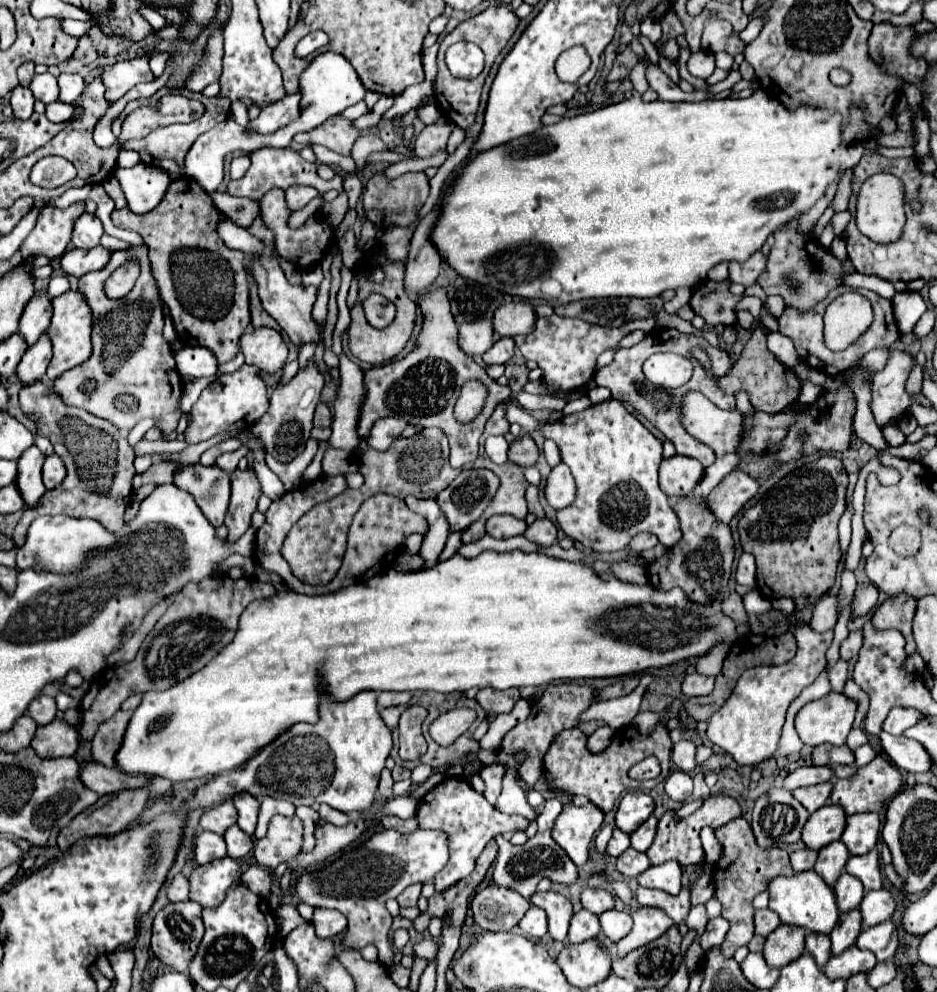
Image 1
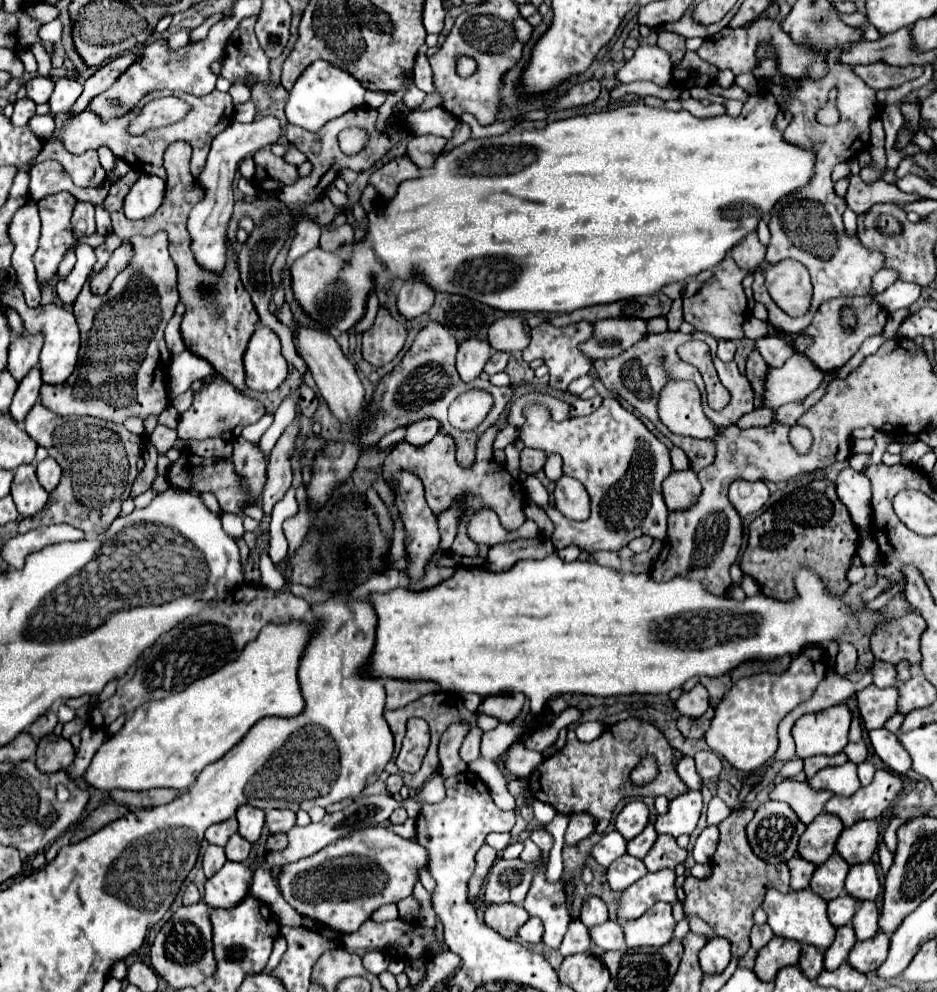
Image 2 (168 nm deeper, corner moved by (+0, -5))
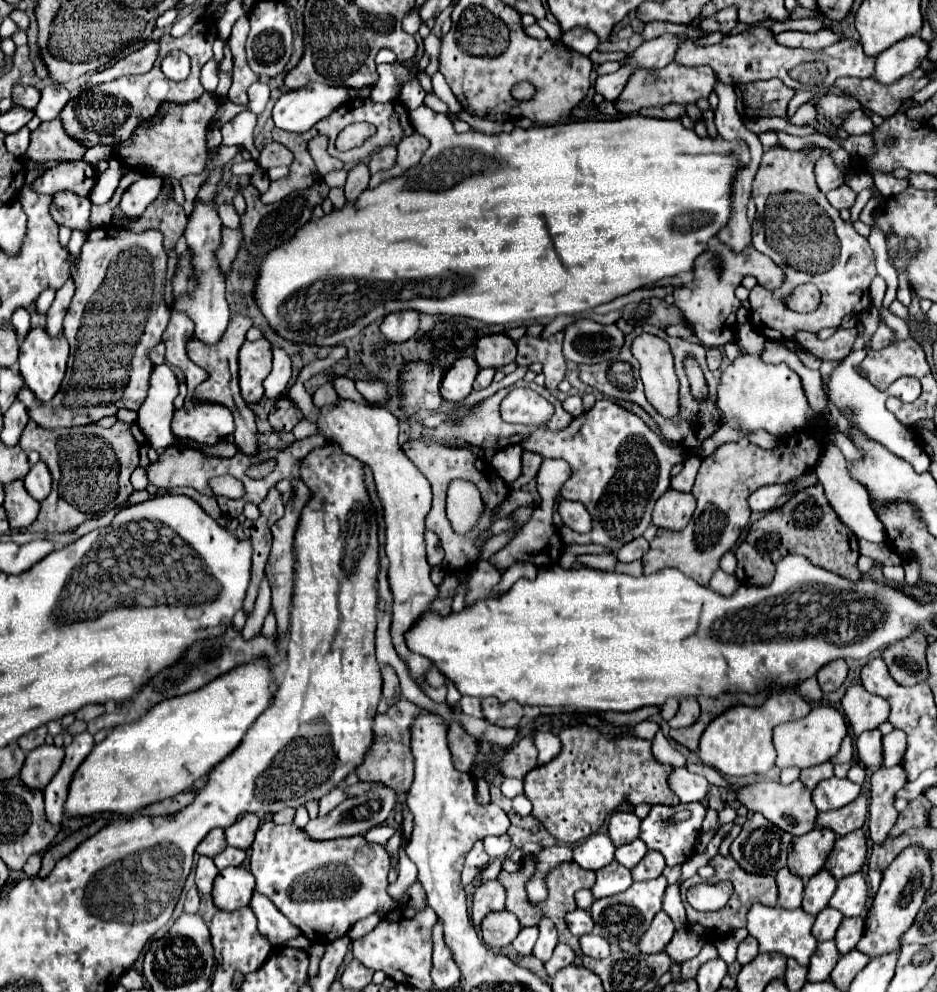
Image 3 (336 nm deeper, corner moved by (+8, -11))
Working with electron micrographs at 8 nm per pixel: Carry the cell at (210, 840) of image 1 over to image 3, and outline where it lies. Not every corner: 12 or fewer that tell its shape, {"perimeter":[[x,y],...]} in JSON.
{"perimeter":[[201,856],[195,884],[201,894],[211,894],[219,870],[213,860]]}

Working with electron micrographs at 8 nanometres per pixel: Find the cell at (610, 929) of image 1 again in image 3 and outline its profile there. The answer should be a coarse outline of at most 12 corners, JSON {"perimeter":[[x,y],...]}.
{"perimeter":[[599,934],[579,938],[581,950],[591,958],[609,956],[609,942]]}

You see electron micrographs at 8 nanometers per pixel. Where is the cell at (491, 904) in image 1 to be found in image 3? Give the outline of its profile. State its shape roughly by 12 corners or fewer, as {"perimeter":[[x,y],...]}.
{"perimeter":[[507,910],[481,922],[485,944],[511,944],[521,930]]}

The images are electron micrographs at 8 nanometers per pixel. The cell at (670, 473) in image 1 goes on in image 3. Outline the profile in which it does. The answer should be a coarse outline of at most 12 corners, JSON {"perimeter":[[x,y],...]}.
{"perimeter":[[667,490],[653,524],[683,530],[695,510],[691,494]]}

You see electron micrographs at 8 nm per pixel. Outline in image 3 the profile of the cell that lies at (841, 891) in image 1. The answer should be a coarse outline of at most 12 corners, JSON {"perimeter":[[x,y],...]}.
{"perimeter":[[833,908],[817,914],[813,936],[817,942],[833,940],[843,914]]}

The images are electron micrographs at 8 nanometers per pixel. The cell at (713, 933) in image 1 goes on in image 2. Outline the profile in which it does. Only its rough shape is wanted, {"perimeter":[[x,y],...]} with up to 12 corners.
{"perimeter":[[711,938],[699,952],[703,972],[721,974],[731,960],[731,944]]}

